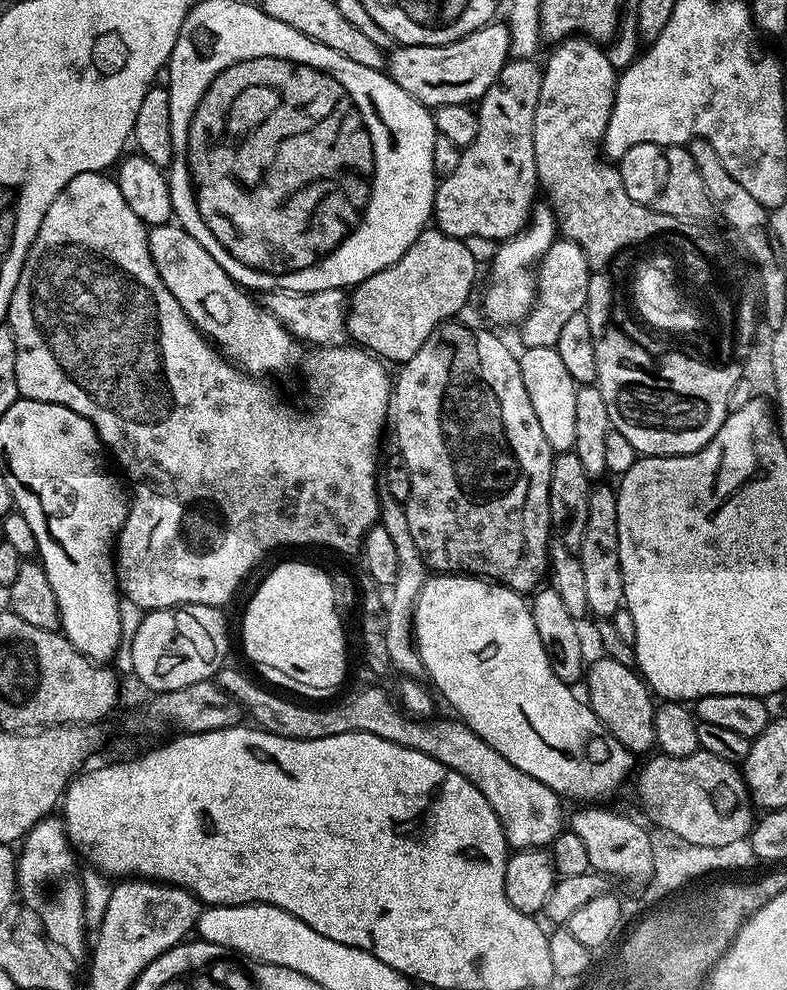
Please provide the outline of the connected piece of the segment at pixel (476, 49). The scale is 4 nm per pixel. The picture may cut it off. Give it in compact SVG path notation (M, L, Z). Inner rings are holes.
M489 22L481 28L475 28L470 34L452 40L448 44L400 44L393 47L386 56L386 75L392 83L397 84L401 92L408 95L409 100L416 100L429 110L438 106L451 104L472 104L494 86L494 78L502 70L502 66L510 59L510 34L507 23Z

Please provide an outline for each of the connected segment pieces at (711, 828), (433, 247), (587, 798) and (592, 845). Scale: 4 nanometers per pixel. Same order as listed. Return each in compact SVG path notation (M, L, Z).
M695 752L686 758L674 758L663 754L652 754L647 757L644 765L639 765L635 773L636 796L644 807L644 812L660 828L669 832L669 837L683 842L685 845L726 846L732 836L747 837L752 828L751 819L742 814L732 814L746 802L748 786L744 783L741 769L737 765L726 762L722 758L714 758L709 752Z
M435 226L425 227L410 250L406 250L406 254L402 254L396 264L355 285L348 305L349 337L379 359L385 362L393 360L396 366L403 366L407 360L414 358L432 331L451 321L455 317L452 315L467 302L472 292L472 283L476 280L476 260L464 244L467 243L463 239L447 236Z
M467 574L429 575L423 586L421 586L421 592L418 594L416 605L413 608L412 634L417 653L423 664L423 671L426 676L432 679L433 685L431 684L431 687L437 693L440 691L448 699L449 706L457 712L453 713L468 725L470 731L481 736L491 748L498 750L498 754L502 754L502 758L506 758L514 766L518 766L518 770L530 774L530 778L538 778L538 782L550 786L550 790L554 790L561 797L577 796L578 799L584 800L580 802L600 802L603 801L600 800L603 796L610 795L628 775L628 779L633 775L633 753L628 752L626 746L622 746L622 742L618 742L614 737L608 735L604 723L592 713L587 703L581 697L579 700L572 693L575 691L569 685L563 684L554 674L554 670L550 670L550 662L546 662L546 650L542 650L538 630L534 630L534 618L532 617L529 601L521 593L506 587L505 584L497 584L479 576L469 576Z
M584 806L581 812L571 813L570 830L586 846L588 866L591 871L605 878L613 876L616 880L629 880L632 884L643 885L651 878L652 862L650 842L652 836L636 820L623 816L620 812L611 812L604 806Z

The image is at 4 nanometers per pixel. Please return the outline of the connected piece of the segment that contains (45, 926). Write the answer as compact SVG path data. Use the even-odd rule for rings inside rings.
M52 814L25 833L16 858L16 891L19 903L24 903L40 919L39 931L65 957L80 956L83 952L85 955L86 952L84 888L76 877L76 864L78 865L78 857L68 840L63 819Z

